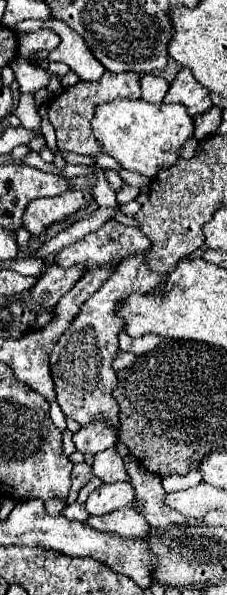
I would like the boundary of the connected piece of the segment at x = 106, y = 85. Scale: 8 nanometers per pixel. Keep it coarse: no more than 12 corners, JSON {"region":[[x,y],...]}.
{"region":[[105,71],[49,103],[57,147],[101,153],[91,131],[95,107],[139,99],[139,75]]}

